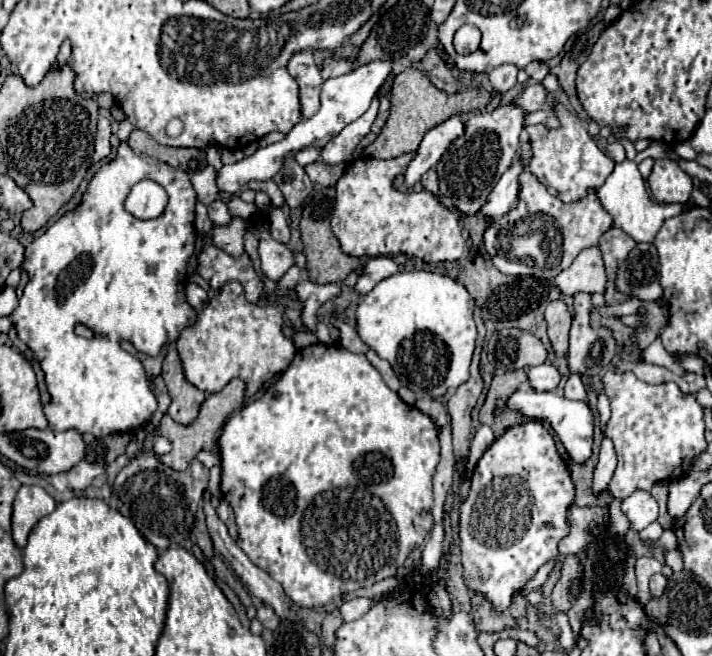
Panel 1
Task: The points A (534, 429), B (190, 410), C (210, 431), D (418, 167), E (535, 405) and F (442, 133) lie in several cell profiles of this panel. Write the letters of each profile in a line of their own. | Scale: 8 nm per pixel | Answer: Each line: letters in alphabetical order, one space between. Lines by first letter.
A
B
C
D F
E

